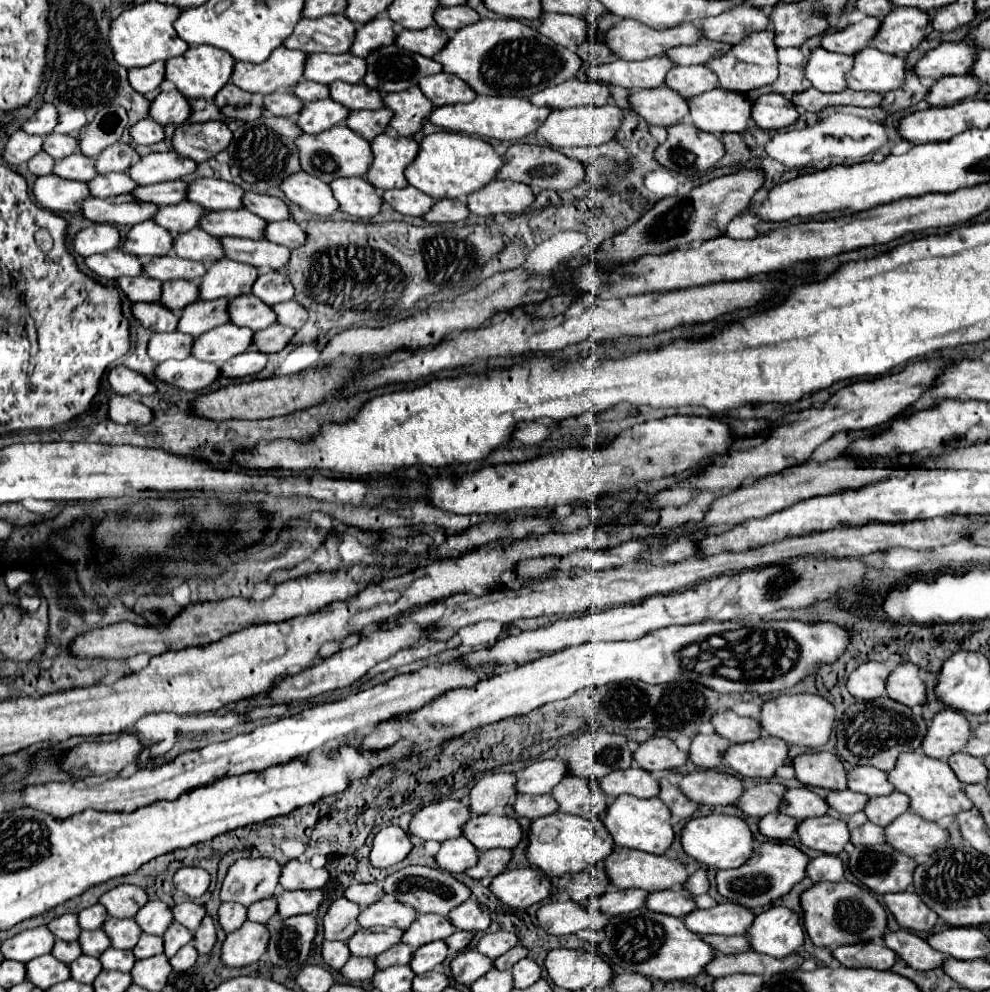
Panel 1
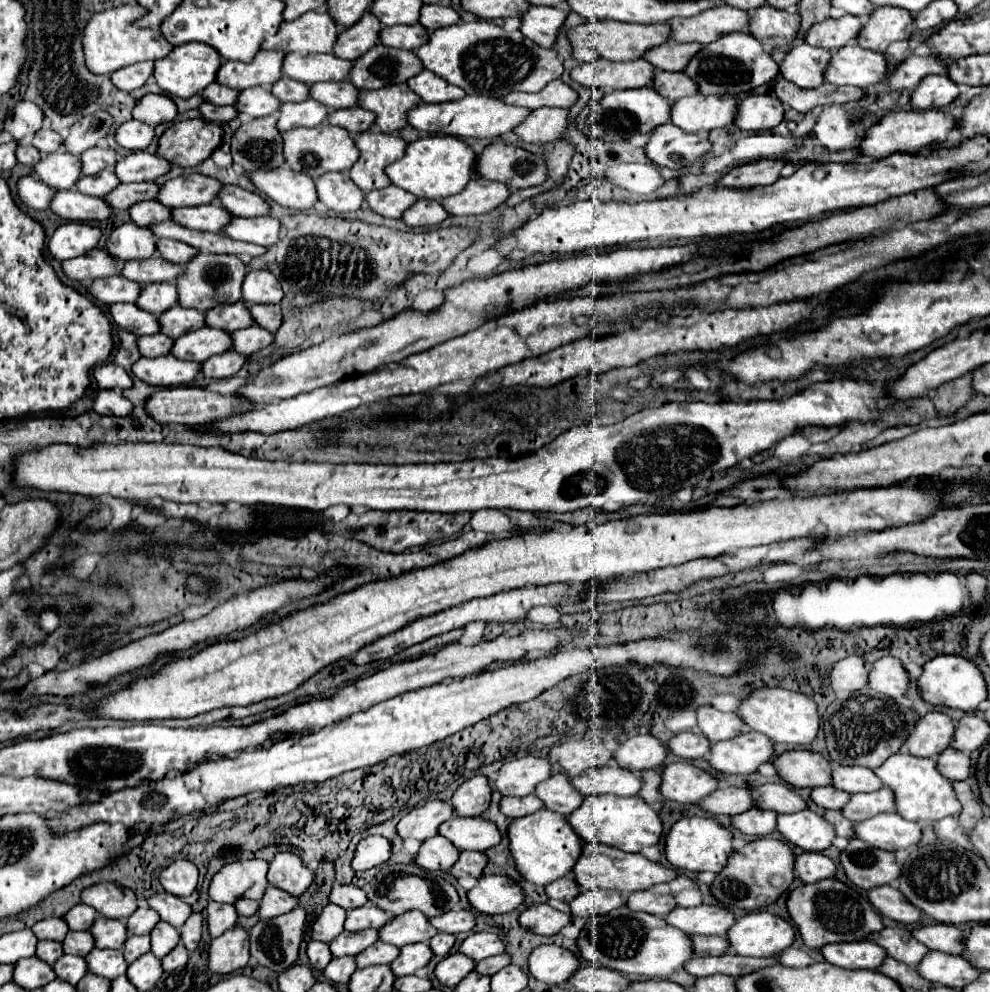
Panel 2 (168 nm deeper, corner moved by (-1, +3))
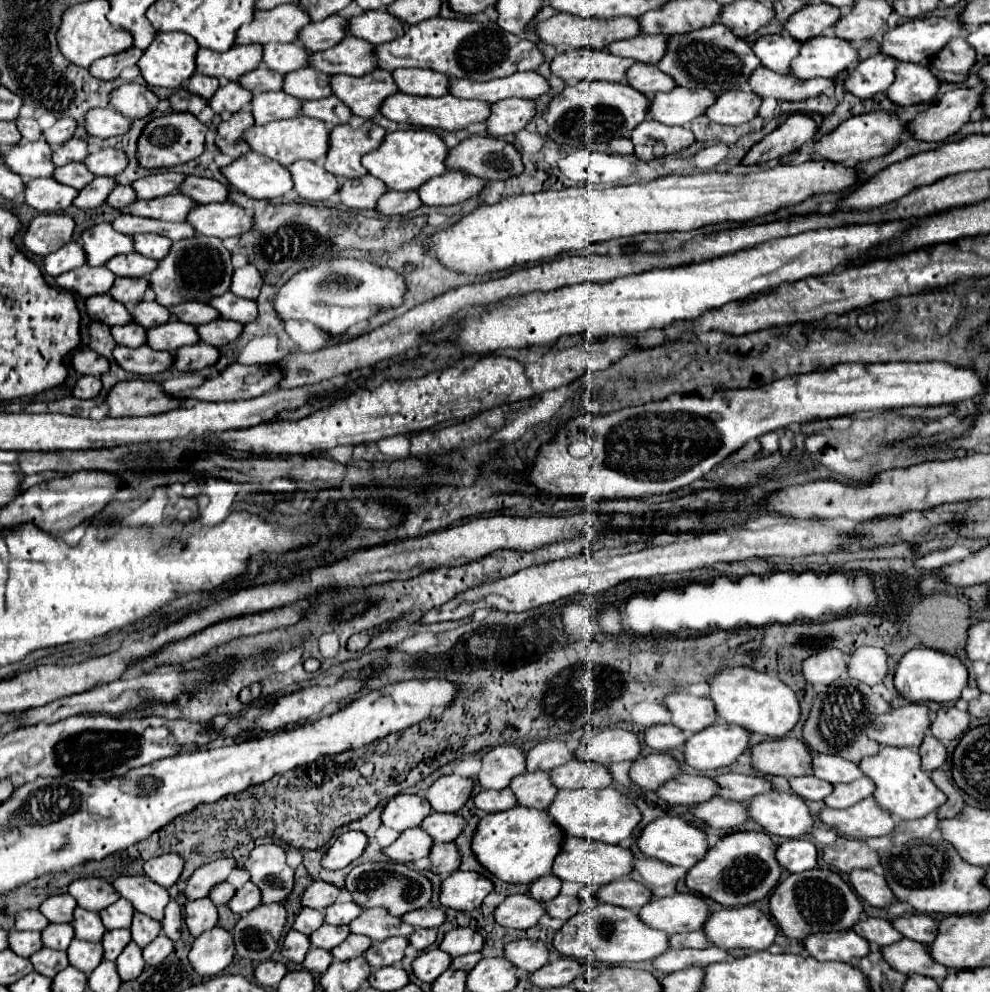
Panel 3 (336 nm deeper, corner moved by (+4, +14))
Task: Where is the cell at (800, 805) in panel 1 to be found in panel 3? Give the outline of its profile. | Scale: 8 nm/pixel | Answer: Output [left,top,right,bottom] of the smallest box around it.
[715,773,773,801]

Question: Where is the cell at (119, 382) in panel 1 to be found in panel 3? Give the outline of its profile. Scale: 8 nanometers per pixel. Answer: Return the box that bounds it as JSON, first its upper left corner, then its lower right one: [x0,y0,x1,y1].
[71,349,109,377]

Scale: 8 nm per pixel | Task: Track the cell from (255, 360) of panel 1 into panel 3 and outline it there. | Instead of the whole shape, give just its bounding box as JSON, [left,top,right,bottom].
[175,343,219,371]

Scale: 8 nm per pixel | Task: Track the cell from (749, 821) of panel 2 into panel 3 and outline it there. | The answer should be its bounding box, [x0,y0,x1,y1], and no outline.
[693,797,749,827]

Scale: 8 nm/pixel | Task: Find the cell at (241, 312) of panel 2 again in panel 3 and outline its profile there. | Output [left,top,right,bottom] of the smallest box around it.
[169,301,219,325]

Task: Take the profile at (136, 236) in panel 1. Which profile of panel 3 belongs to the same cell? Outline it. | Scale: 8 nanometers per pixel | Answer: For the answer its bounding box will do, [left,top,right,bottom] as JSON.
[83,223,133,265]

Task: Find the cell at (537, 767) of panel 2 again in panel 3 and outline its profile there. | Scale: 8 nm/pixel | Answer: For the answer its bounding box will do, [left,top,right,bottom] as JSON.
[479,745,527,789]

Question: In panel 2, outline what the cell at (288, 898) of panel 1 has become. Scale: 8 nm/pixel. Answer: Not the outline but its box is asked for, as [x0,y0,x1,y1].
[256,886,298,920]

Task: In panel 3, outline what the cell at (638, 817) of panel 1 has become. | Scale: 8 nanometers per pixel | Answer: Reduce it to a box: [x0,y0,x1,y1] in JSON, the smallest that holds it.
[547,787,641,845]

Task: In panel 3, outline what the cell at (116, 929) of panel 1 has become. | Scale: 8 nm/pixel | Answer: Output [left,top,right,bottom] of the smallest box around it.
[73,907,105,943]

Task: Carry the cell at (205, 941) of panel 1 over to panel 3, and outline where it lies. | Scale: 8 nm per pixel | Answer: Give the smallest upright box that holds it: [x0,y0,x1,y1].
[161,899,183,941]

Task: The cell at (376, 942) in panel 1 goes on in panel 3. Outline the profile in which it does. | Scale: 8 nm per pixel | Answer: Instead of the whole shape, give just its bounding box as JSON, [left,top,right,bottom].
[309,925,351,949]

